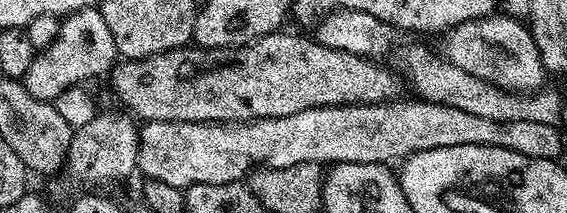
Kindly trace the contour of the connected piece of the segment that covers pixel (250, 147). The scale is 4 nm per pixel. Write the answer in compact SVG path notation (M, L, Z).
M402 98L384 104L340 104L339 106L319 106L311 110L301 110L299 114L289 114L287 118L263 118L262 120L249 120L245 124L204 124L203 122L155 122L154 120L142 123L139 131L141 141L137 151L137 167L142 177L167 182L167 186L175 186L179 189L190 188L192 184L235 184L244 181L253 172L255 166L285 167L295 166L299 162L319 163L322 166L332 166L334 164L346 164L347 162L363 162L364 164L384 164L392 165L392 160L396 162L404 161L406 156L413 156L423 150L435 150L441 146L457 145L493 145L501 148L501 140L497 140L497 128L509 128L509 122L495 122L493 119L476 117L465 110L458 110L455 107L443 106L442 104L431 104L427 100L420 98Z

